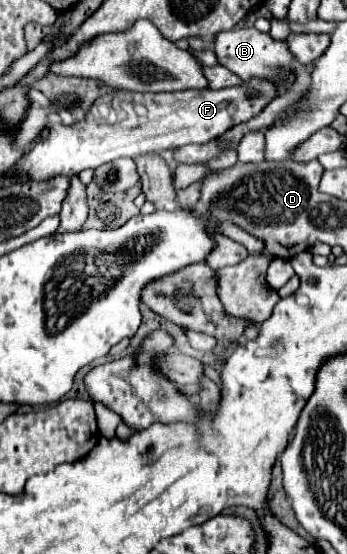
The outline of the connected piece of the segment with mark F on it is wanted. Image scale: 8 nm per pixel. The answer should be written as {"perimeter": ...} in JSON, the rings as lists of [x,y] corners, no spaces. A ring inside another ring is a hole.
{"perimeter":[[[252,78],[242,86],[222,90],[206,88],[160,94],[130,94],[128,90],[116,90],[100,96],[82,122],[74,126],[52,122],[48,136],[18,162],[16,170],[26,174],[22,182],[46,180],[54,174],[72,176],[84,168],[98,168],[122,156],[134,158],[138,154],[174,150],[186,144],[206,144],[232,126],[260,114],[262,108],[276,98],[276,88],[278,86],[272,82]]]}

